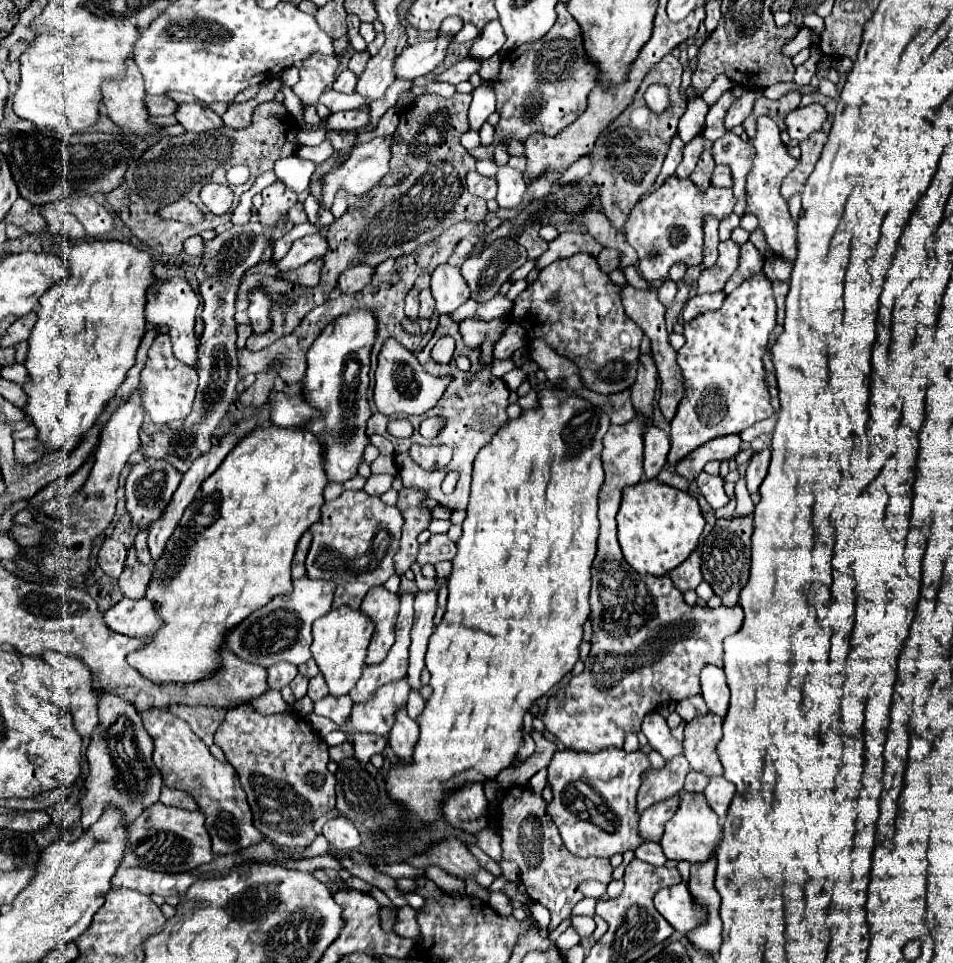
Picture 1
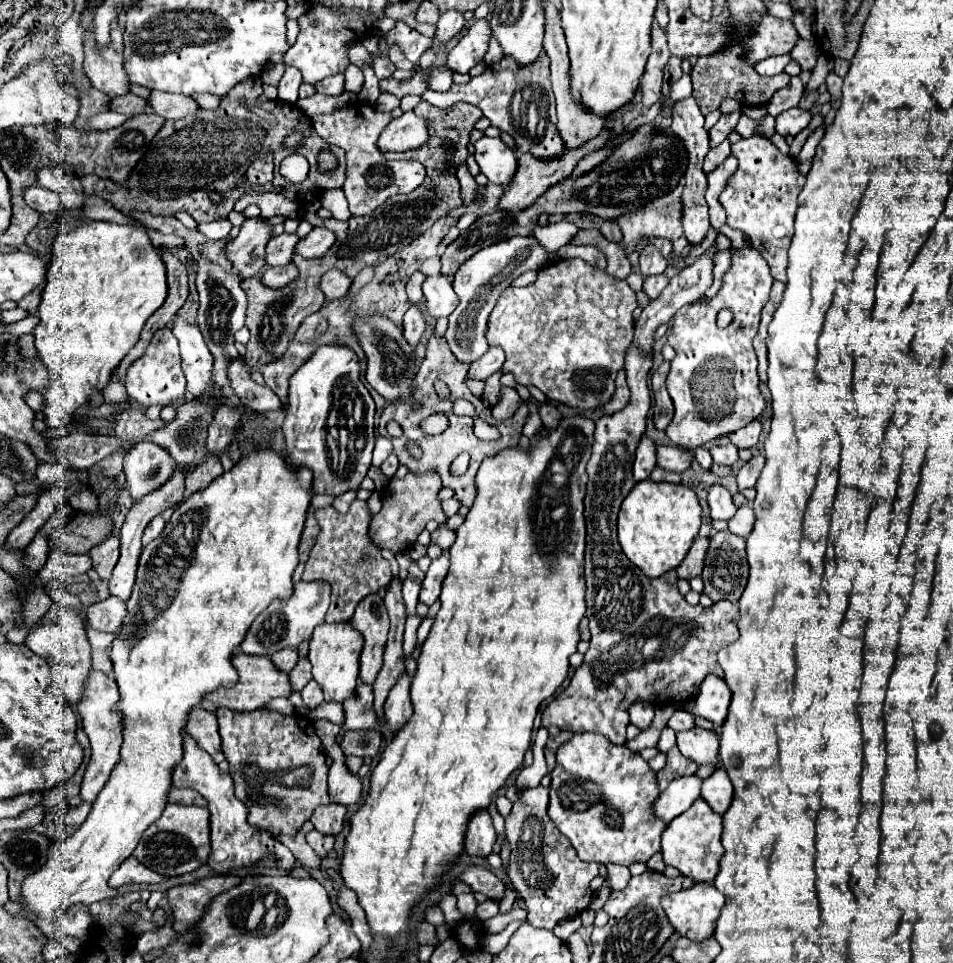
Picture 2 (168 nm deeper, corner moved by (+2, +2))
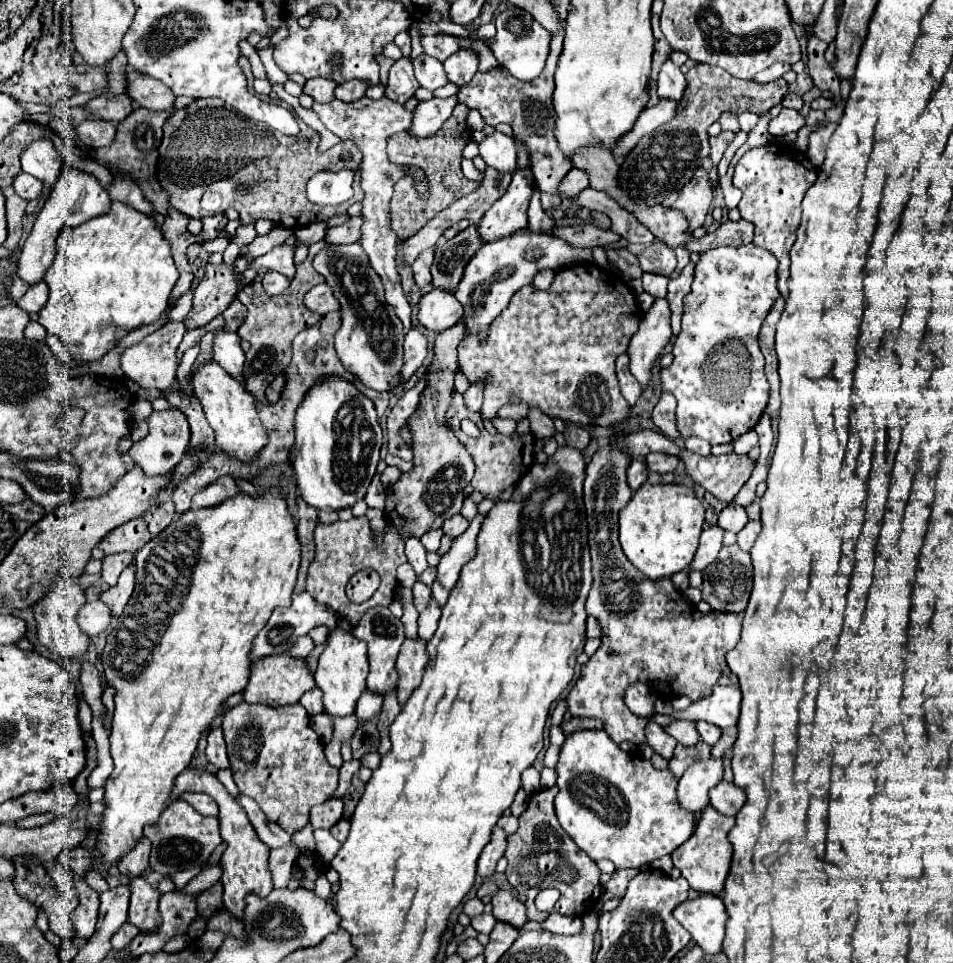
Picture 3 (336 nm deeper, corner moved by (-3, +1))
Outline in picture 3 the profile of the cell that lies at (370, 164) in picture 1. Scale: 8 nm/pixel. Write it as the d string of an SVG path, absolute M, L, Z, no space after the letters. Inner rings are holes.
M456 96L446 100L430 98L424 102L418 102L418 106L414 108L414 118L408 128L408 134L414 136L416 140L436 134L442 128L442 124L450 118L454 106L456 106Z

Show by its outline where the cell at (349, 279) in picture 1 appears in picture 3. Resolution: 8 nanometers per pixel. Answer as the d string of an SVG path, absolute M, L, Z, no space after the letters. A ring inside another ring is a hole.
M326 282L316 284L316 286L306 294L304 304L306 304L310 310L322 314L322 316L324 316L324 314L330 314L330 312L334 312L334 310L340 308L340 302L336 300L334 290L332 290Z

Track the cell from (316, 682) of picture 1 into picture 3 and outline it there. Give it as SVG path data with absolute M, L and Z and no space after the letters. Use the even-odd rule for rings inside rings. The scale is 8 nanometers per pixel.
M312 688L308 690L302 698L300 698L300 704L308 710L310 716L314 714L320 714L324 708L322 708L322 690L320 688Z

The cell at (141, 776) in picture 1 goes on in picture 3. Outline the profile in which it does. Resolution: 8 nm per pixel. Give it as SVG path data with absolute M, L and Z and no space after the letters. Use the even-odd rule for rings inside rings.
M82 662L80 672L80 684L82 684L82 698L92 708L92 714L106 722L106 706L102 702L102 684L100 684L100 672L92 662Z

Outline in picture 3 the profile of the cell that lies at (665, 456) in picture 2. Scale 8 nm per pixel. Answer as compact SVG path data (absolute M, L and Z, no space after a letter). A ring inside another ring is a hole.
M648 454L646 456L646 466L648 470L652 472L658 472L658 474L666 474L666 472L674 472L678 468L680 460L676 456L670 456L670 454Z

